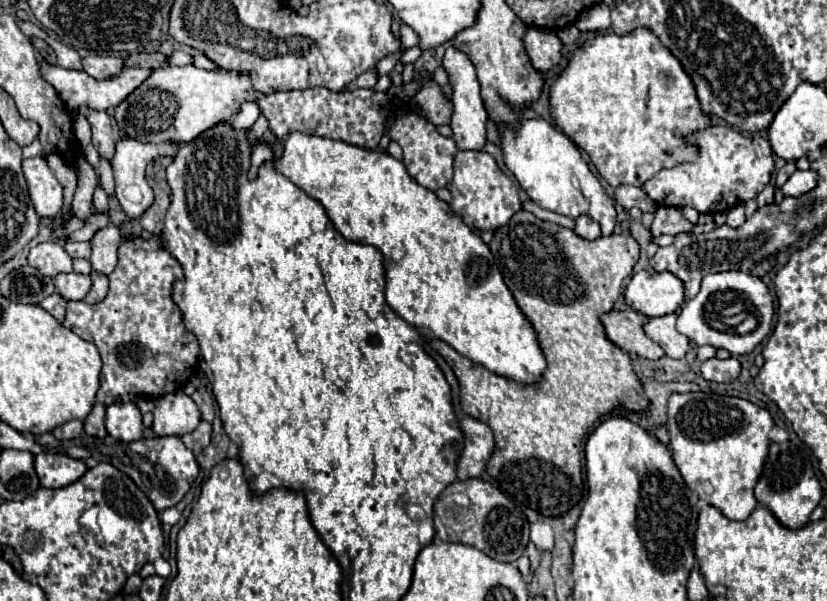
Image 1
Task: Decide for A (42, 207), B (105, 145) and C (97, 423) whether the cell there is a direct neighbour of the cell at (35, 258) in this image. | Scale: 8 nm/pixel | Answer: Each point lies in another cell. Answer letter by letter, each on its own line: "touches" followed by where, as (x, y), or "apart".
A: apart
B: apart
C: apart

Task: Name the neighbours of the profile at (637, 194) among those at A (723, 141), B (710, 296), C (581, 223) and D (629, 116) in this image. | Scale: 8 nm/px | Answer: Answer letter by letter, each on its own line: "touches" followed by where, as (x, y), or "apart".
A: touches (648, 196)
B: apart
C: apart
D: touches (628, 184)

